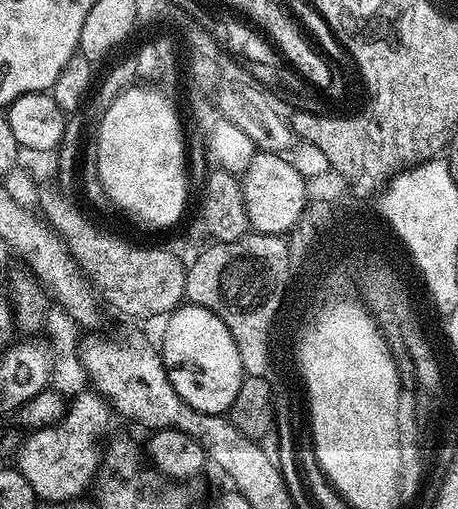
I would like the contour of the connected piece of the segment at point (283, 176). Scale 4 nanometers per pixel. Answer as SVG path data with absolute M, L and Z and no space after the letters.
M260 151L245 169L242 186L246 213L253 232L283 236L291 232L303 217L308 203L307 183L300 169L296 168L283 154L271 155L268 151Z

